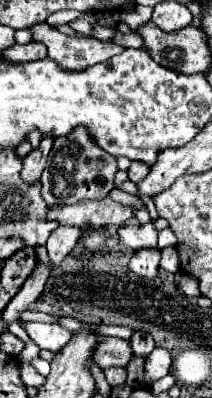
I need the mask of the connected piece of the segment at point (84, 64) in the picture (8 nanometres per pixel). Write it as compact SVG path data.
M35 24L33 40L43 42L47 46L47 54L65 70L87 70L99 62L109 60L115 54L121 54L123 48L111 42L101 42L97 38L81 38L81 36L67 36L59 30L51 28L49 24Z

